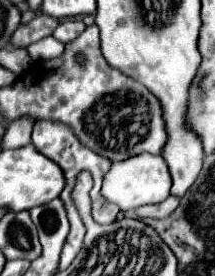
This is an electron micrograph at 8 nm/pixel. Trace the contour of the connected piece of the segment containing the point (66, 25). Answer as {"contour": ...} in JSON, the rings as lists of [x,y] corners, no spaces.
{"contour":[[[63,20],[57,28],[55,28],[55,38],[57,40],[61,40],[61,42],[65,42],[67,44],[67,40],[75,40],[81,32],[85,30],[85,24],[81,22],[81,20]]]}

